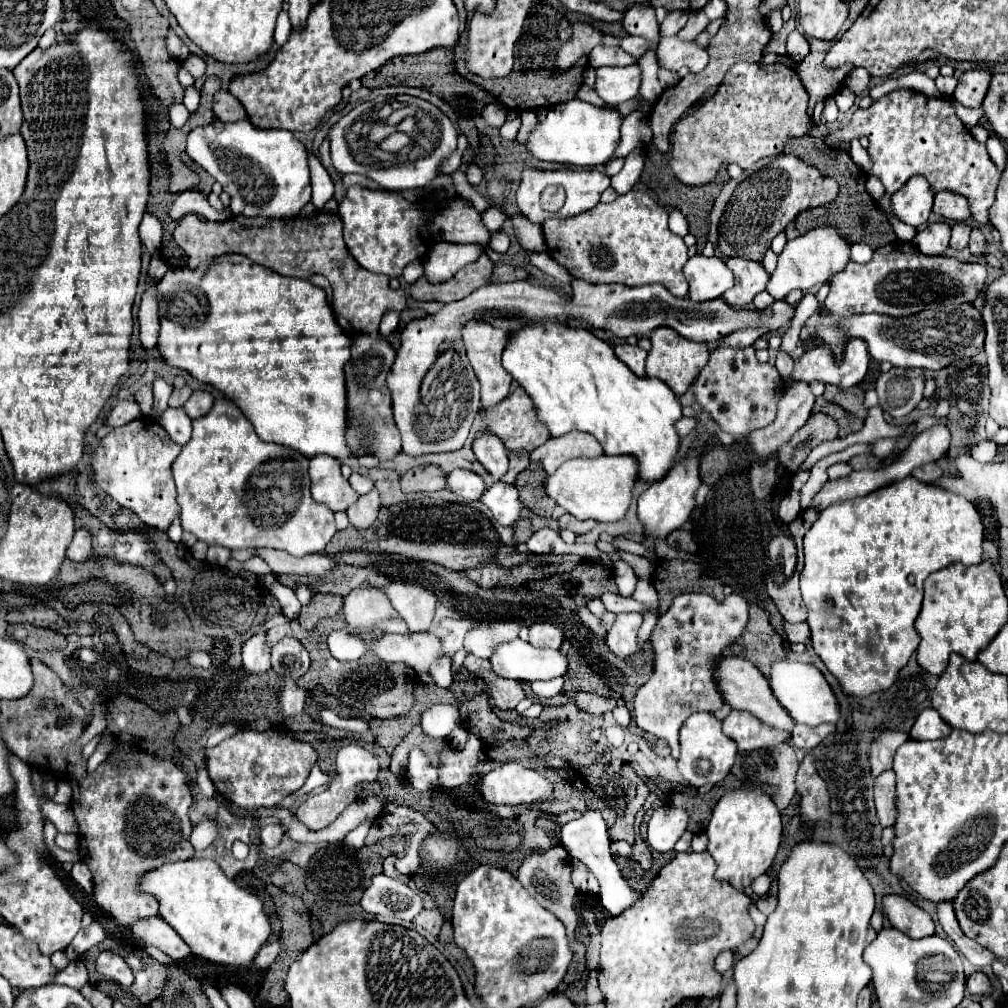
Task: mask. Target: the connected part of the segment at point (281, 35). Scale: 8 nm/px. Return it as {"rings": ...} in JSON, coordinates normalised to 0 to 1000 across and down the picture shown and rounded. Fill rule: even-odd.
{"rings":[[[279,11],[277,17],[275,17],[275,25],[273,25],[273,41],[275,41],[275,45],[281,45],[285,41],[287,31],[289,31],[287,15],[283,11]]]}

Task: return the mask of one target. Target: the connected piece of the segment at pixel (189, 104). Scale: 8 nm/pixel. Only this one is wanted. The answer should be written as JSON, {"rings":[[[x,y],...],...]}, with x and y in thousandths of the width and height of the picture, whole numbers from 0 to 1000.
{"rings":[[[193,84],[184,86],[182,102],[184,102],[184,106],[186,106],[188,110],[193,110],[193,108],[195,108],[195,104],[197,104],[197,90],[195,90],[195,86],[193,86]]]}

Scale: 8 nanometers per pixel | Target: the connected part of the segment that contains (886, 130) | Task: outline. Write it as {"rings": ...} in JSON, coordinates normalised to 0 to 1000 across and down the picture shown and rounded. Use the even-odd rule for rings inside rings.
{"rings":[[[904,88],[884,90],[884,92],[876,94],[872,100],[868,100],[862,108],[850,108],[844,116],[844,122],[840,126],[836,126],[834,130],[830,130],[828,134],[822,134],[820,140],[826,136],[828,138],[848,138],[852,134],[858,134],[862,138],[860,150],[866,158],[864,174],[874,178],[874,182],[878,184],[878,189],[888,191],[890,188],[894,188],[894,184],[900,182],[902,176],[918,174],[922,178],[922,184],[926,186],[926,189],[941,188],[941,189],[957,193],[961,197],[965,217],[969,221],[979,221],[979,213],[981,213],[981,207],[987,199],[987,189],[989,189],[989,182],[993,178],[993,172],[989,170],[989,166],[981,158],[977,144],[969,142],[961,134],[961,128],[949,118],[941,100],[926,98],[926,96],[920,96],[920,94],[904,90]]]}

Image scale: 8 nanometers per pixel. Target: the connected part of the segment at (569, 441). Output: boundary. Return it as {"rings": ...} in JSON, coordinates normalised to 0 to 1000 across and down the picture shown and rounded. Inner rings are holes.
{"rings":[[[564,430],[557,436],[545,436],[527,449],[529,457],[537,457],[543,469],[551,469],[561,457],[566,455],[590,455],[598,445],[584,430]]]}

